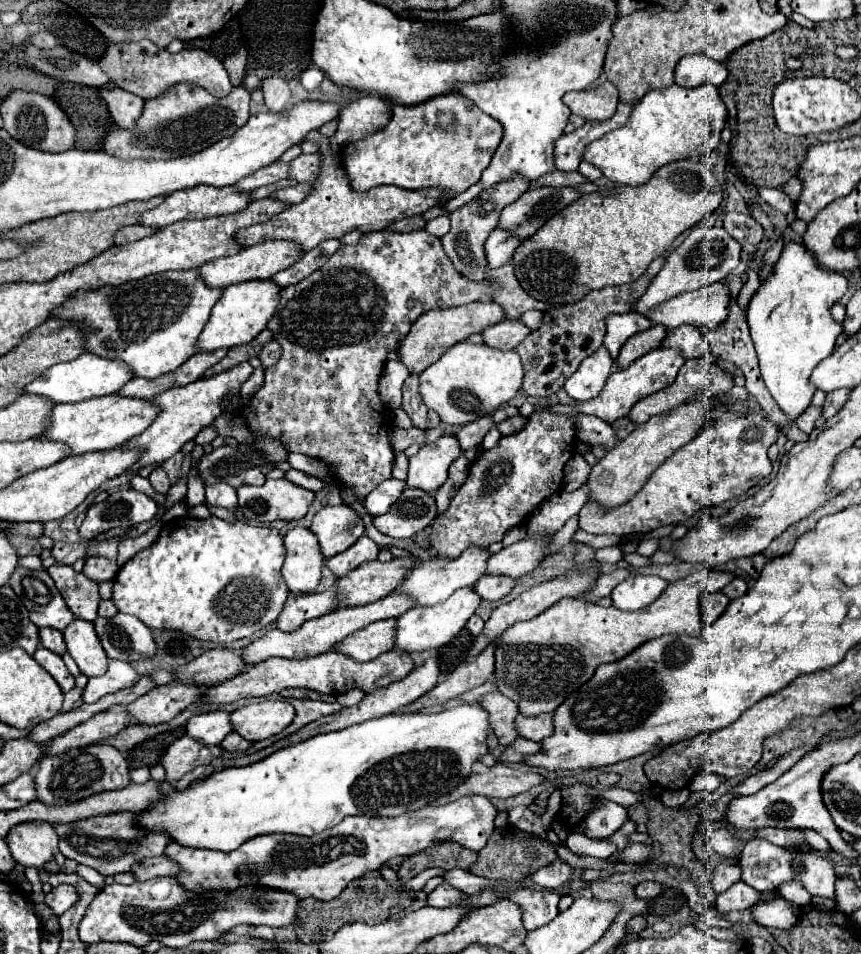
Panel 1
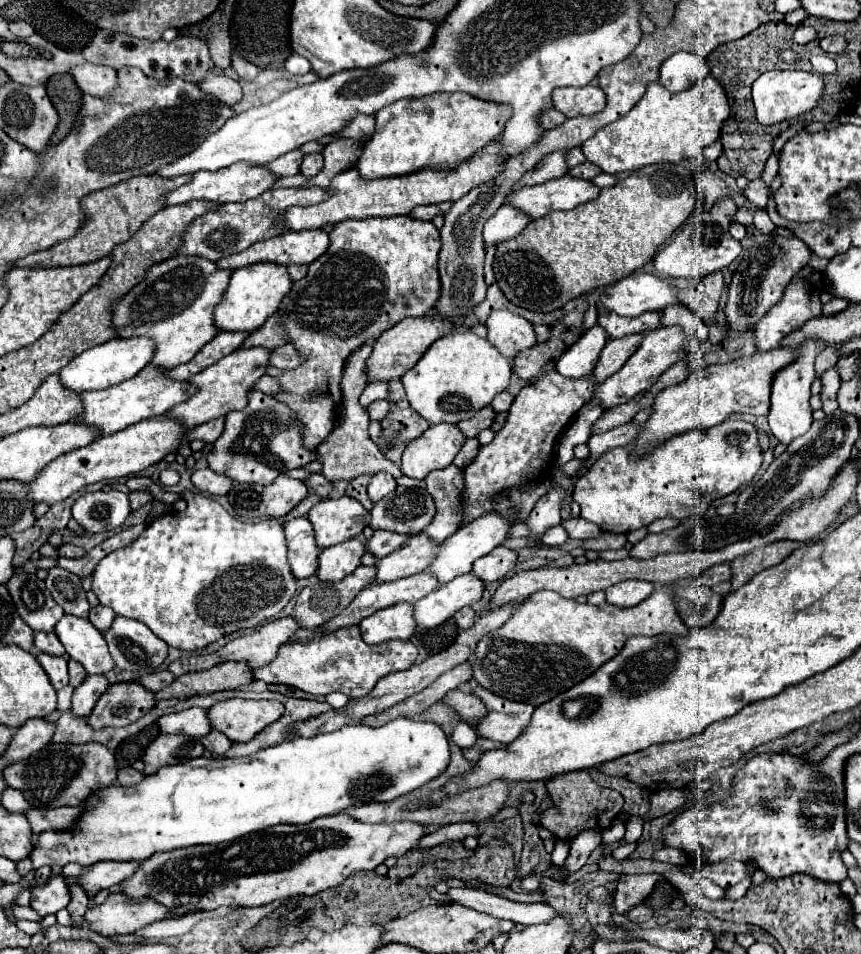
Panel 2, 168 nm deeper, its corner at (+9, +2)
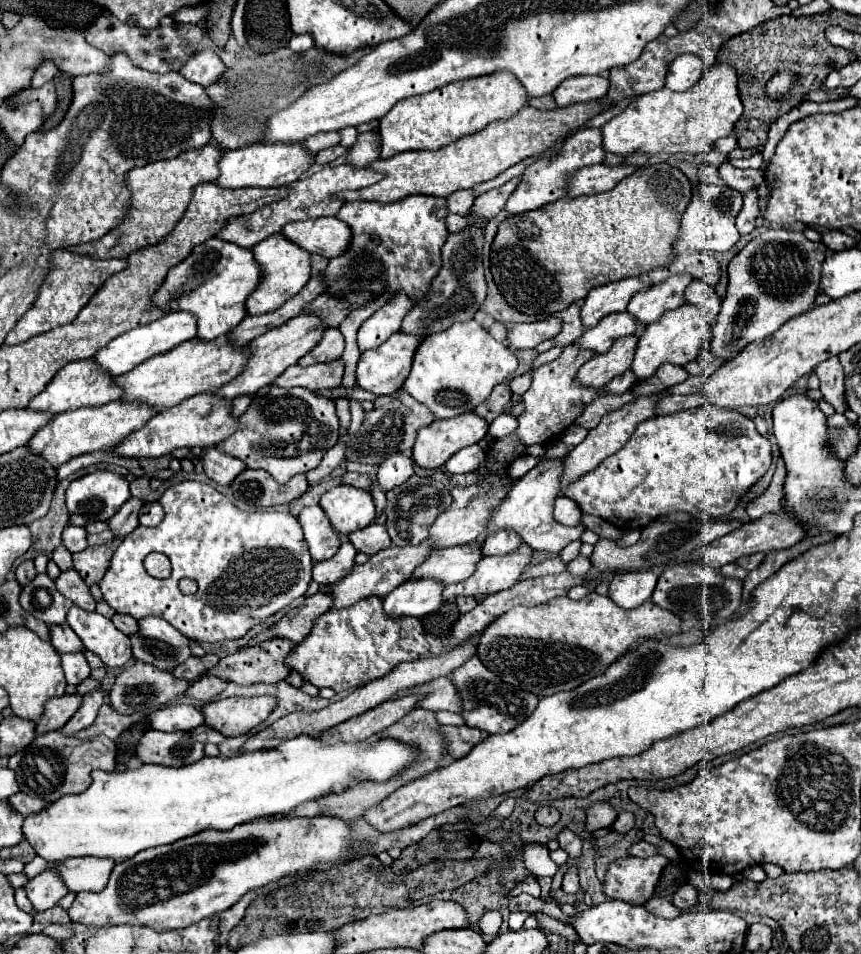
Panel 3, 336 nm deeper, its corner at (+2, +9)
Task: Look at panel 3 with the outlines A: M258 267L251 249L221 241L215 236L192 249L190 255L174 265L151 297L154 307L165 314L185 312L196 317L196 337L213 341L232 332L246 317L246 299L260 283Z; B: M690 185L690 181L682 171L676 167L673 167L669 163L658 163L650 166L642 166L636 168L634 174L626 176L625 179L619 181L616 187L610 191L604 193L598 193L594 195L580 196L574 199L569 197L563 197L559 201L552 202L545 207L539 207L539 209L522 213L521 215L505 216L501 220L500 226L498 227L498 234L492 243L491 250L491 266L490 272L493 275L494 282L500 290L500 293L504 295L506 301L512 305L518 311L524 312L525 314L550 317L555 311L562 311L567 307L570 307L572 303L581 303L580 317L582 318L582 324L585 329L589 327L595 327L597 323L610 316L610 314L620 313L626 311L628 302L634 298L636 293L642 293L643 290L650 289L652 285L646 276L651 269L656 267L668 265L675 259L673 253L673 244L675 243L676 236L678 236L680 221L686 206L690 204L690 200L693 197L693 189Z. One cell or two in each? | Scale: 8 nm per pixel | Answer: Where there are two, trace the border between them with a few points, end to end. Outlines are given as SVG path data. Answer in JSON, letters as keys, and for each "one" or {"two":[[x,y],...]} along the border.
{"A":"one","B":{"two":[[644,275],[625,276],[595,286],[581,303]]}}

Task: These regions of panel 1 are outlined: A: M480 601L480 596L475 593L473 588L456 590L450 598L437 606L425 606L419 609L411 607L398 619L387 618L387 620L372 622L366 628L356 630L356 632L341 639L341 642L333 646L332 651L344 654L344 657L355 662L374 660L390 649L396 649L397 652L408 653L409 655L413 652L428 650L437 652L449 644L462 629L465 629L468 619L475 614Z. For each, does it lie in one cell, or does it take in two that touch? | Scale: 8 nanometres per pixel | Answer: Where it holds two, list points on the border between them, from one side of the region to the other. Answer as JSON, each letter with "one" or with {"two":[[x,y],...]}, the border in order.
{"A":{"two":[[397,619],[392,627],[393,648]]}}

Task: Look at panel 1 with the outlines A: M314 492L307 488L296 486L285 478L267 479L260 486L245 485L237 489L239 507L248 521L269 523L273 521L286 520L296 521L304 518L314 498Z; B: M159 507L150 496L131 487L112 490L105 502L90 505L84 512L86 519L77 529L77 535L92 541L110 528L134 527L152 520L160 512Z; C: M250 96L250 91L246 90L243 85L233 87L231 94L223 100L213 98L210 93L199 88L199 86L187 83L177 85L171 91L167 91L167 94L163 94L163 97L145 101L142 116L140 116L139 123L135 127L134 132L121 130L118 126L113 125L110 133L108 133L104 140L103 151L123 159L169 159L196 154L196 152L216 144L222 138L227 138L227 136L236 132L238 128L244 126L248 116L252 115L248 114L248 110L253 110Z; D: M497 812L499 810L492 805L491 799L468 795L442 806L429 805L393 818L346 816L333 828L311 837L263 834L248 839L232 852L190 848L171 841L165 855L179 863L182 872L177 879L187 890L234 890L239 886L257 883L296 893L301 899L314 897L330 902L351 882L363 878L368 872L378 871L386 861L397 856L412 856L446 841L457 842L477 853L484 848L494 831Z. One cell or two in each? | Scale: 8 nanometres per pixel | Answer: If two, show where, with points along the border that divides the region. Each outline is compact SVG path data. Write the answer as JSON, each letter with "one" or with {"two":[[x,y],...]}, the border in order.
{"A":"one","B":"one","C":"one","D":"one"}

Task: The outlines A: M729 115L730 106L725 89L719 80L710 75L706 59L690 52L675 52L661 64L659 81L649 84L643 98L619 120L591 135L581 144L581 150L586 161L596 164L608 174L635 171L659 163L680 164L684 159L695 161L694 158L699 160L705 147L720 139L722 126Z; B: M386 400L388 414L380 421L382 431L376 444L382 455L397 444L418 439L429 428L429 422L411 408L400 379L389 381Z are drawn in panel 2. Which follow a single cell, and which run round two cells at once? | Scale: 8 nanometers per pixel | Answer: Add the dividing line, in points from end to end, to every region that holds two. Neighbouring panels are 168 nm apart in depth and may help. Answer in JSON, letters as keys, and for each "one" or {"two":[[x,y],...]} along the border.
{"A":{"two":[[709,75],[705,75],[699,81],[677,93],[672,93],[660,83],[657,83]]},"B":"one"}

